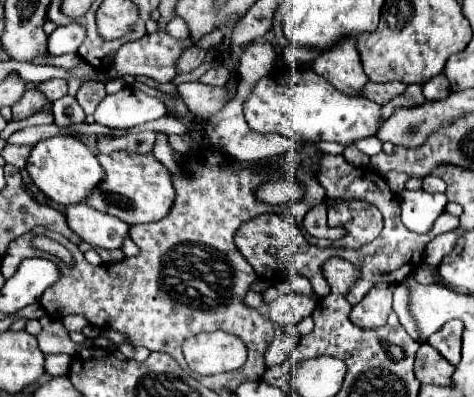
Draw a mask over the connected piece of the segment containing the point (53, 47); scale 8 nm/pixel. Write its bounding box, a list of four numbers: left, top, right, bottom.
[47,21,87,55]

